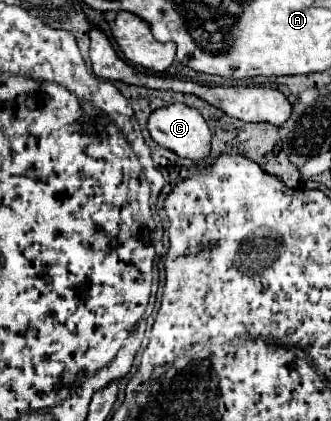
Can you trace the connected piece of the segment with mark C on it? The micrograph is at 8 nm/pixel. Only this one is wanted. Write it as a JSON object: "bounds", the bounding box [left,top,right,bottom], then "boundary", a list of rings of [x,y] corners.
{"bounds":[146,103,212,161],"boundary":[[[172,103],[168,107],[154,109],[146,121],[146,127],[158,145],[172,149],[180,157],[186,157],[192,161],[202,161],[210,153],[210,137],[212,135],[210,135],[210,129],[204,121],[204,117],[198,113],[198,109],[192,109],[184,103]]]}

